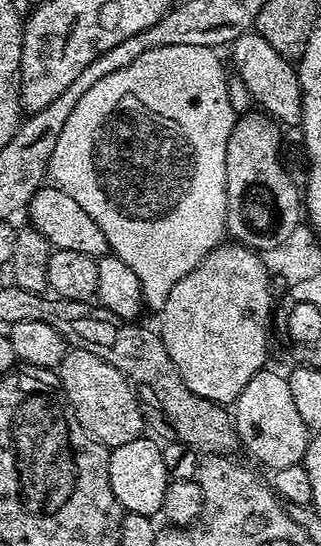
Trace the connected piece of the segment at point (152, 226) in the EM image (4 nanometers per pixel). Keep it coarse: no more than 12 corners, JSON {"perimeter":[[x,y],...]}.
{"perimeter":[[215,48],[100,77],[48,175],[160,309],[227,234]]}

